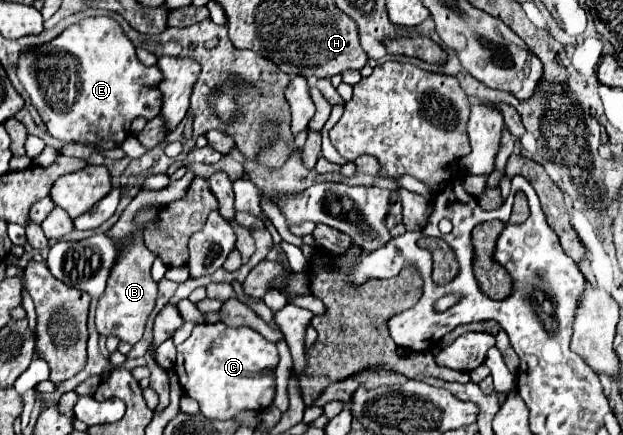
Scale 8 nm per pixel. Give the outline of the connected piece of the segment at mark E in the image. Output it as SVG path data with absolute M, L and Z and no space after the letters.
M87 17L69 25L49 43L21 51L17 77L39 111L45 129L65 143L79 141L103 149L121 147L129 135L131 121L135 117L153 119L161 107L161 91L157 87L161 73L157 67L139 63L131 39L113 17Z

